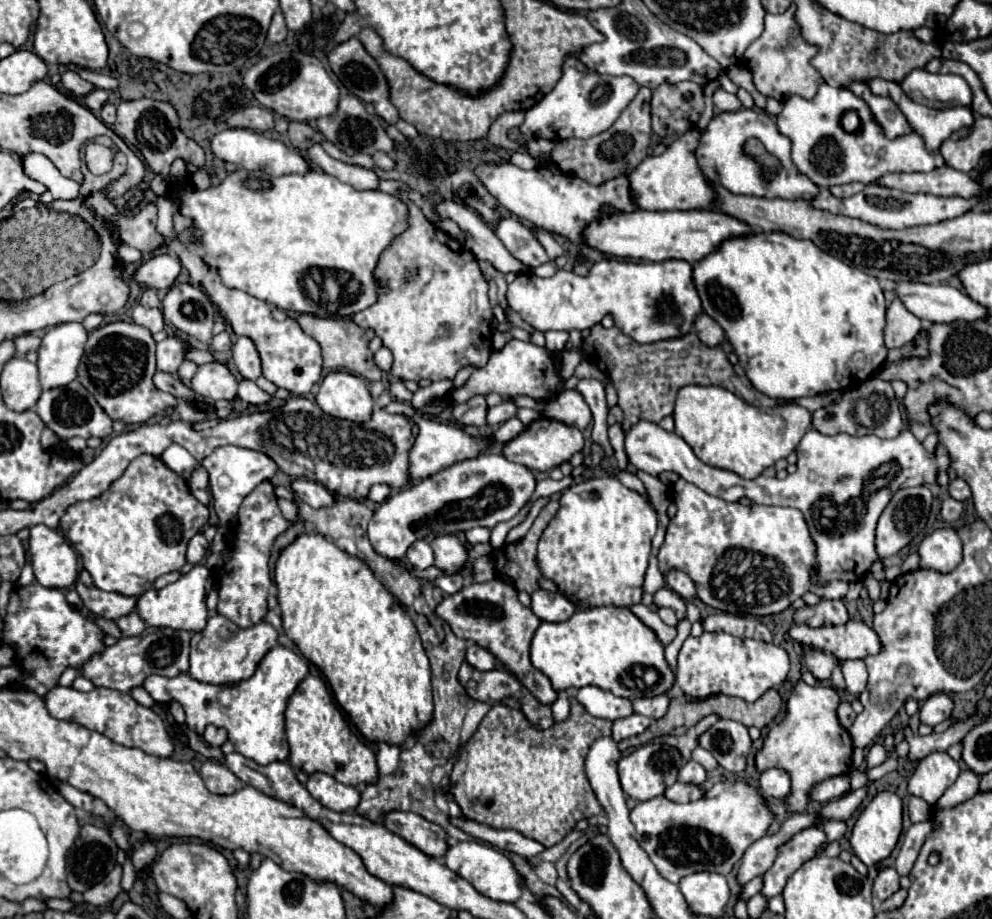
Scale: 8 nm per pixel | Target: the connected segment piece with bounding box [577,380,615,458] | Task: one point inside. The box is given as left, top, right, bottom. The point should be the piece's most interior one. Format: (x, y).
(592, 390)

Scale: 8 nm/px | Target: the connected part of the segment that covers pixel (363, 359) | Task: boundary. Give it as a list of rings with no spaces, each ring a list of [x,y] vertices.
[[[301,314],[295,318],[303,332],[307,332],[311,338],[315,338],[321,346],[323,354],[323,368],[327,370],[347,370],[355,376],[367,378],[369,382],[381,380],[381,370],[373,362],[373,352],[369,350],[369,340],[365,336],[365,330],[359,328],[351,318],[321,318],[321,316],[311,316],[311,314]]]

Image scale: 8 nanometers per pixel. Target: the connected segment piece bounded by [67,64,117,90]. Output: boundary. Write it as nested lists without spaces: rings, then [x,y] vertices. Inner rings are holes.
[[[69,64],[67,68],[69,68],[69,70],[75,70],[75,72],[81,74],[85,80],[93,82],[97,88],[103,88],[103,90],[115,90],[115,88],[117,88],[117,80],[115,80],[113,76],[99,74],[99,72],[91,72],[91,70],[81,70],[81,68],[77,68],[75,64]]]

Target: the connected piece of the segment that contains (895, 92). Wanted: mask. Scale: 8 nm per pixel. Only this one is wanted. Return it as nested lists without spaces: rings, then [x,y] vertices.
[[[881,78],[869,80],[869,86],[871,86],[873,94],[887,96],[887,98],[895,100],[895,104],[899,104],[899,110],[903,112],[903,116],[907,116],[907,122],[911,124],[913,132],[923,136],[927,150],[931,150],[931,152],[939,150],[939,144],[943,144],[943,140],[947,140],[955,130],[973,124],[971,108],[957,106],[957,108],[933,110],[933,108],[913,102],[899,88],[897,82],[887,82]]]

